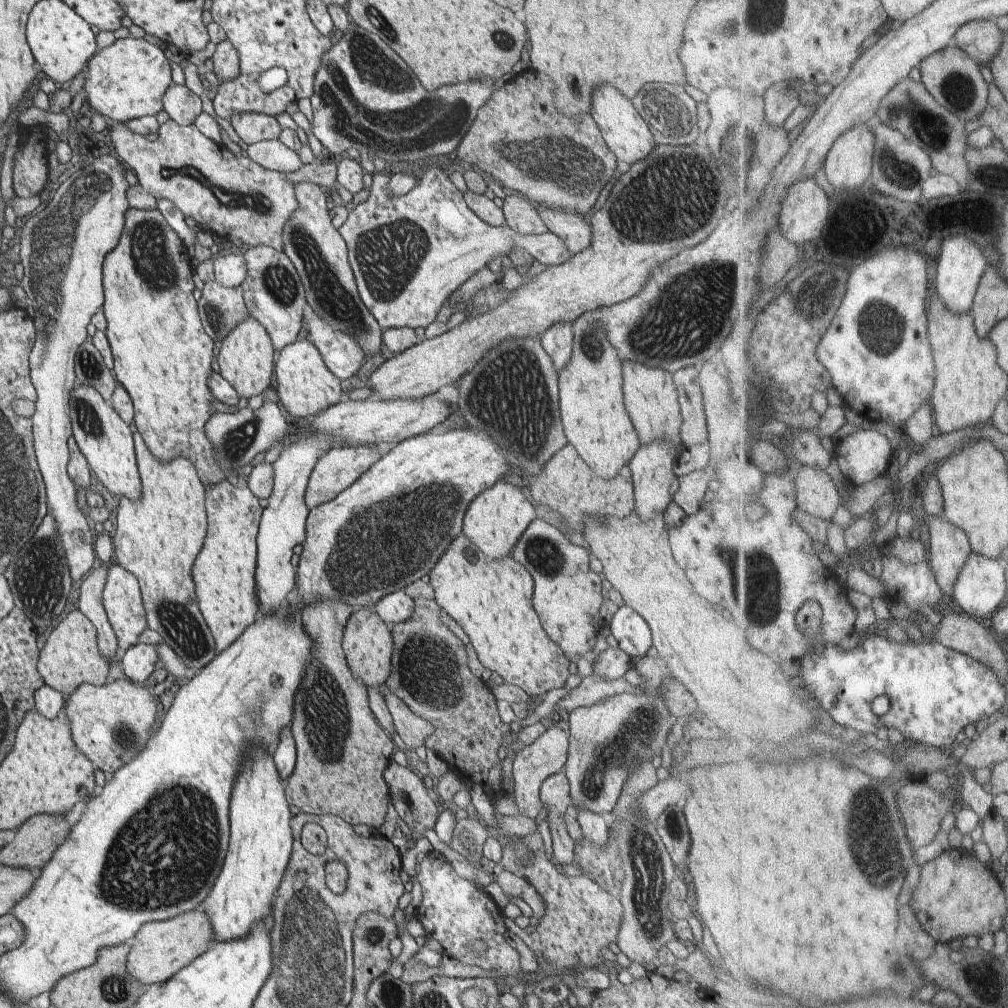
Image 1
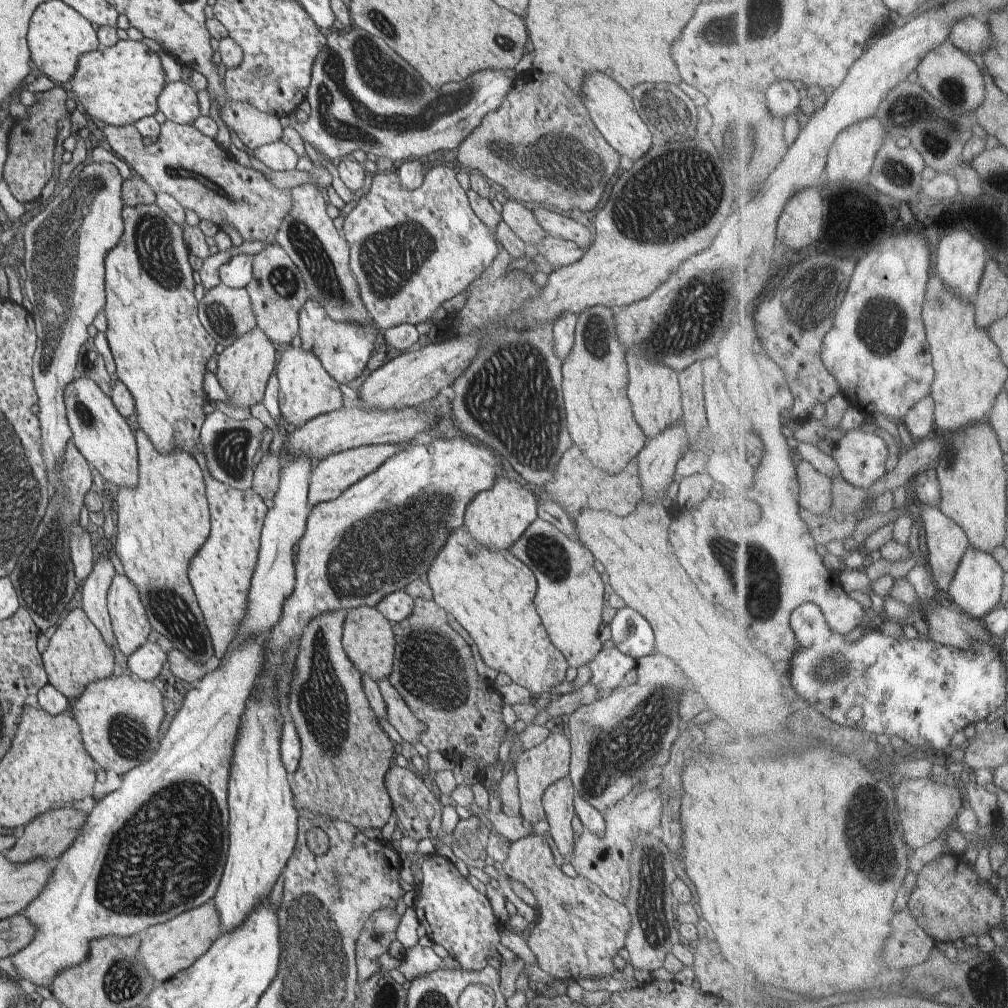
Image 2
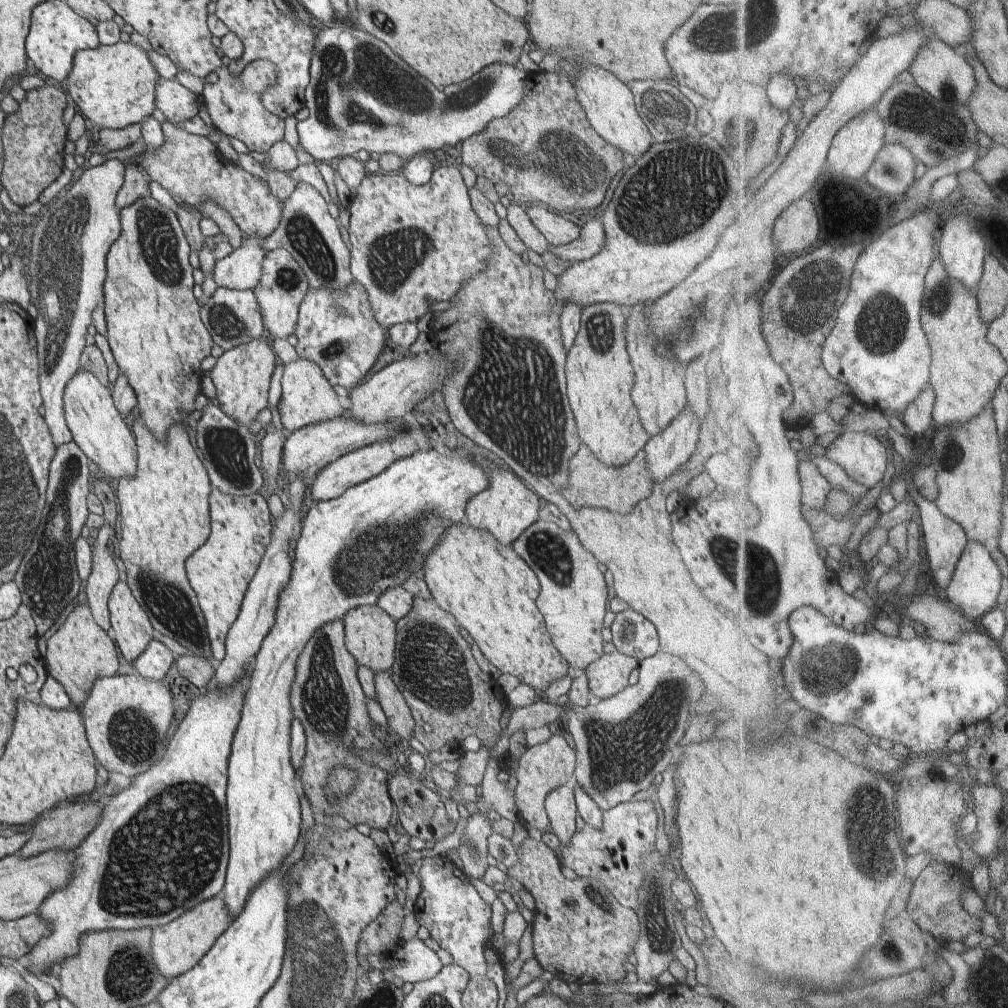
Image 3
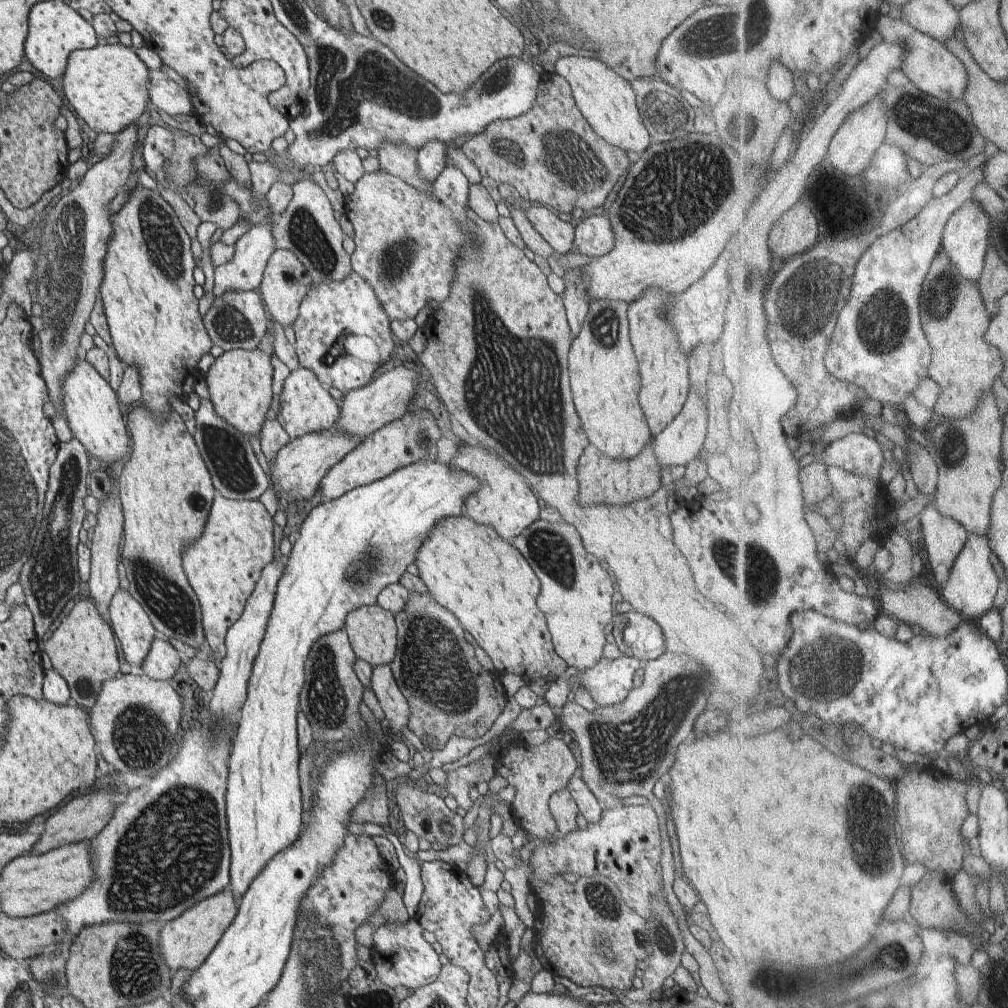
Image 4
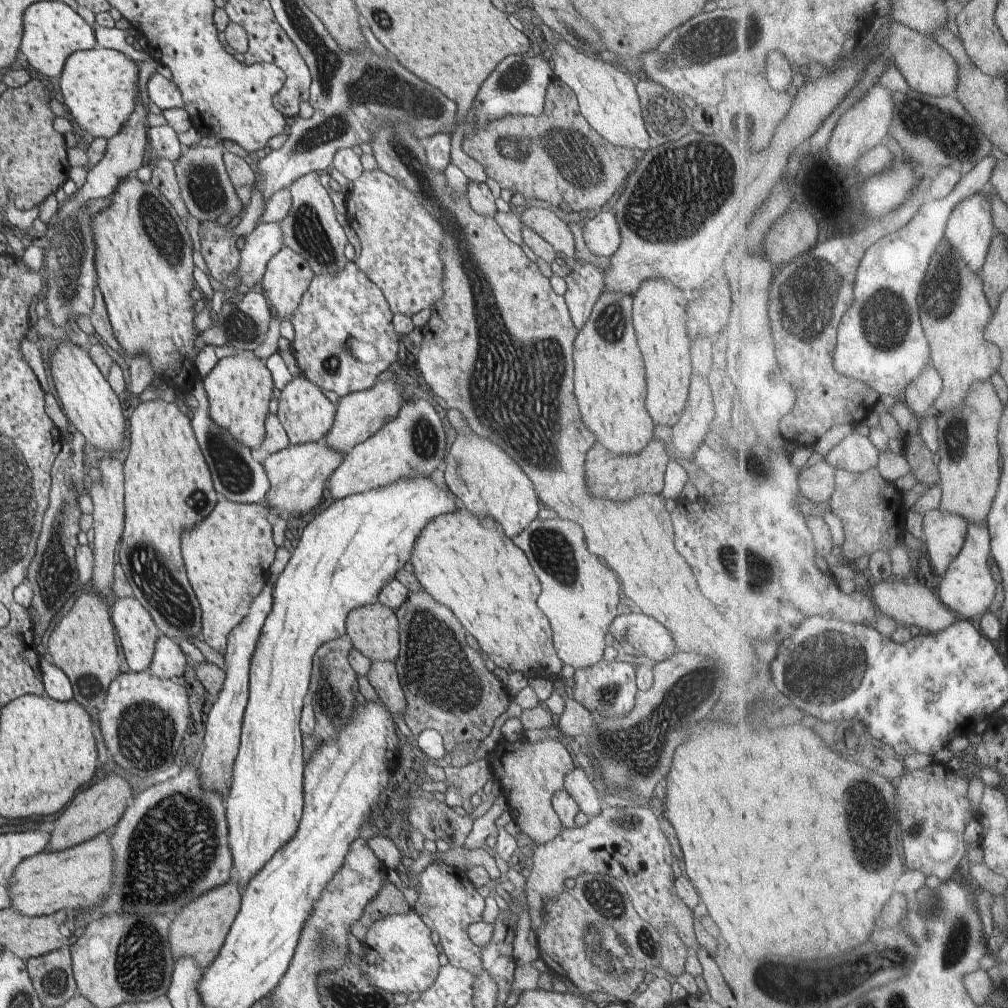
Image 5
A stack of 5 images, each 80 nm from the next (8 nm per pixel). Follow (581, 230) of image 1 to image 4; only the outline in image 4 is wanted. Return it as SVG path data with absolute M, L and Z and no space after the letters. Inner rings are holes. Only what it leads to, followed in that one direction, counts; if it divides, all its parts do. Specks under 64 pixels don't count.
M532 206L524 212L536 232L558 253L568 254L573 248L575 228L569 220L564 220L550 212L545 206Z

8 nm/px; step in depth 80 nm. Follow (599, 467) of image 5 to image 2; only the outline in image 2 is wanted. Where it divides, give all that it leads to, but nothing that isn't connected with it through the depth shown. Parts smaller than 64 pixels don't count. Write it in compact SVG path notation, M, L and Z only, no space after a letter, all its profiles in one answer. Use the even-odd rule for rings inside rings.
M574 446L560 460L560 464L556 468L556 480L548 482L542 488L542 490L546 490L544 496L540 490L536 489L535 492L539 503L548 500L548 496L550 496L548 501L558 503L571 520L574 520L585 509L608 511L612 515L628 516L637 510L638 504L643 500L643 486L638 472L639 462L636 460L632 460L620 472L603 471Z

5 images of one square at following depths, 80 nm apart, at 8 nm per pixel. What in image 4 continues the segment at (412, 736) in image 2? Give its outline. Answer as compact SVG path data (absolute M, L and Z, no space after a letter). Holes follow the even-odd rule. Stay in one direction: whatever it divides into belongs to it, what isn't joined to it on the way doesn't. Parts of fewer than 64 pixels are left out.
M391 665L373 667L371 689L376 693L385 718L394 732L407 725L411 710L396 684Z

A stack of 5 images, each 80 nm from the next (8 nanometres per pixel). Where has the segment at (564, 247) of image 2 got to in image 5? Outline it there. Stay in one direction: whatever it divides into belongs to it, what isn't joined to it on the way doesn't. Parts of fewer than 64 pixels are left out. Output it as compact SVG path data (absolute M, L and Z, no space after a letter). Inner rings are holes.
M610 206L602 208L594 218L591 224L587 224L584 229L583 237L590 252L599 255L611 257L621 244L621 232L618 219Z

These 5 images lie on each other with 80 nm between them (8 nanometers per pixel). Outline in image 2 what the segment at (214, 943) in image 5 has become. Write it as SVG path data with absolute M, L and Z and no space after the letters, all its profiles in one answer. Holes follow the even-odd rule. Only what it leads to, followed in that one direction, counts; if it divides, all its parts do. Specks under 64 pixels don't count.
M210 900L199 907L175 916L172 920L148 927L142 933L139 959L155 978L156 983L163 983L194 964L222 932L219 912L215 907L215 902Z

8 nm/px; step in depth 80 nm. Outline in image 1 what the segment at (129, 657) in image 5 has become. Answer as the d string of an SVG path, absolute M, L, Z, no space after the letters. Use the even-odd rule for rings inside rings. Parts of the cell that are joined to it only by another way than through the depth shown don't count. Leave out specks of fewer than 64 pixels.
M119 564L110 565L102 600L108 620L114 629L114 634L117 636L118 653L122 655L131 646L138 643L140 634L149 628L139 582L131 572L124 570Z

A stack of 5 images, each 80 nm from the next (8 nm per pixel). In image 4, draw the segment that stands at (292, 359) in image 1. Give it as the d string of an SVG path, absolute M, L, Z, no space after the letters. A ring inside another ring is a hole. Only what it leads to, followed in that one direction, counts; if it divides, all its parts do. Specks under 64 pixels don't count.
M300 366L285 378L279 394L279 402L280 411L275 419L284 427L292 441L308 433L319 433L331 429L335 426L340 414L340 407L319 382L318 377L311 370Z

